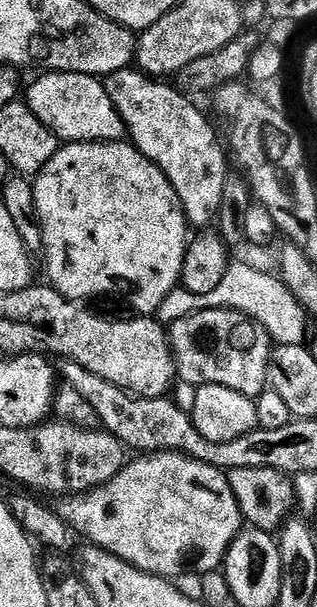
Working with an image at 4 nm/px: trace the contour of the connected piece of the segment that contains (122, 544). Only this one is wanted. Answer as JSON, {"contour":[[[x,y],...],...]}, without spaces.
{"contour":[[[153,453],[128,460],[114,480],[88,493],[67,495],[57,505],[57,512],[76,534],[88,537],[96,549],[112,553],[146,573],[174,579],[182,573],[216,572],[227,557],[235,536],[245,528],[243,512],[233,495],[233,487],[224,470],[201,463],[184,453]]]}

